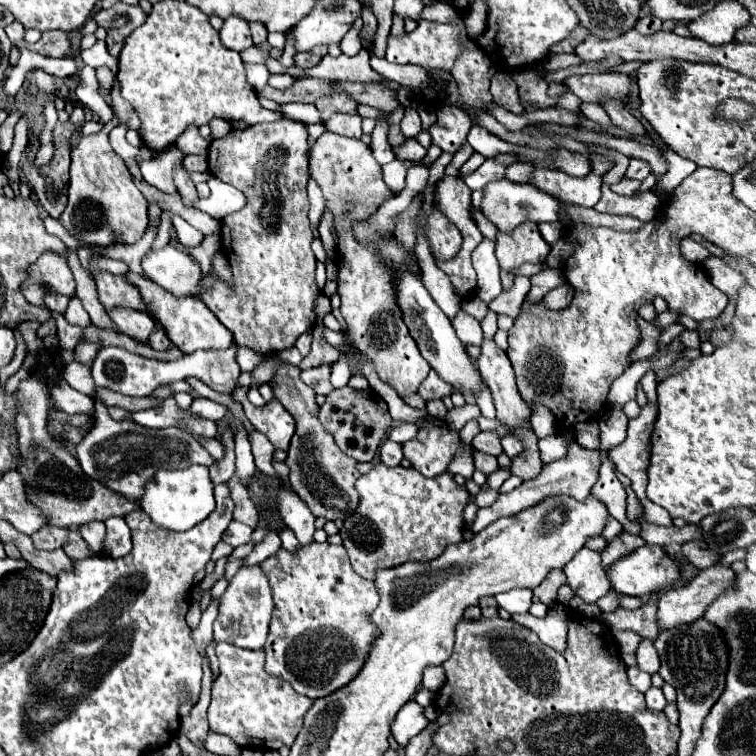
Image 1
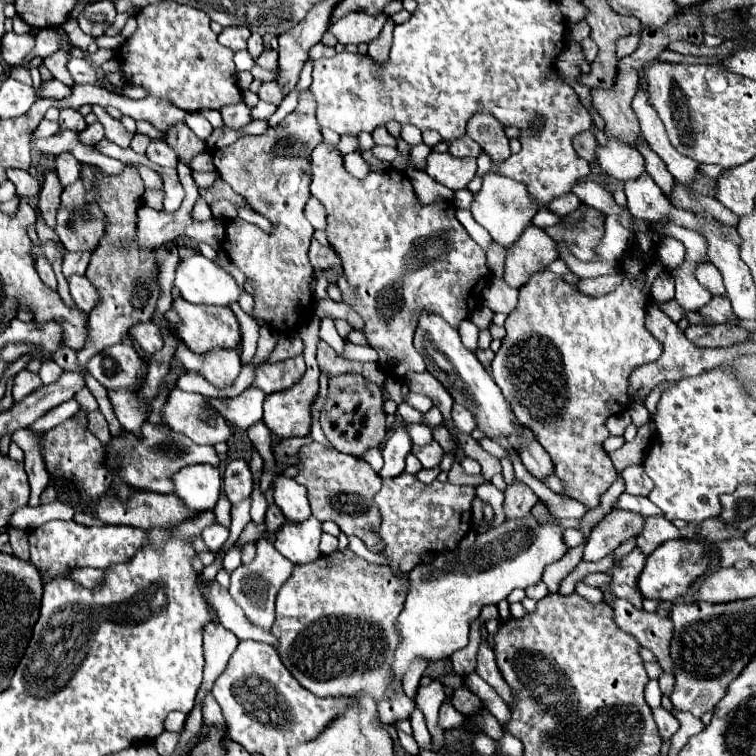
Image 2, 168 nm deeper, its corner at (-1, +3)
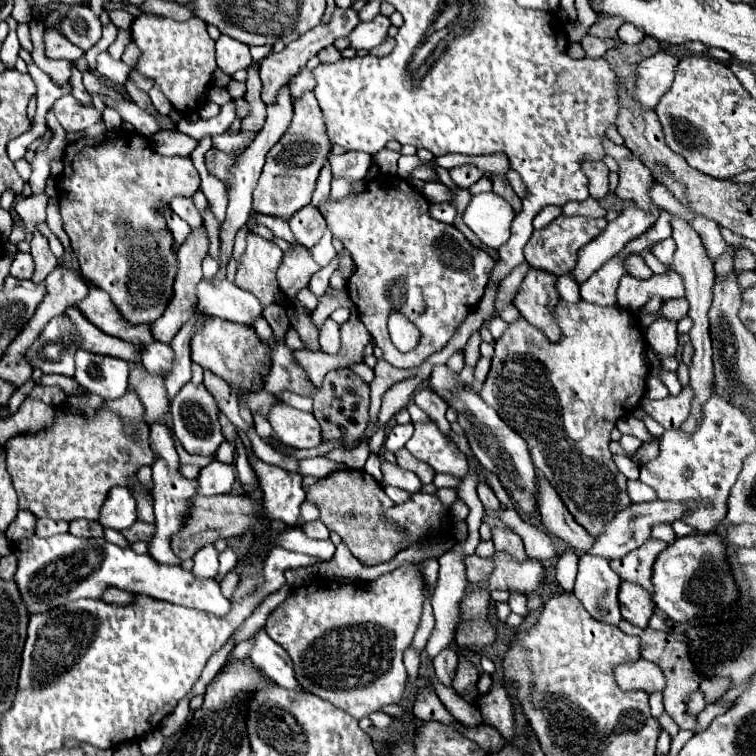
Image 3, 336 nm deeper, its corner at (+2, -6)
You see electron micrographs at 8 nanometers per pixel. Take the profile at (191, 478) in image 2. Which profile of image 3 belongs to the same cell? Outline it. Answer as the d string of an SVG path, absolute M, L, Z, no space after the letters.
M213 462L211 466L201 468L201 474L197 478L197 494L199 496L219 496L231 492L231 486L235 482L235 468L229 464Z

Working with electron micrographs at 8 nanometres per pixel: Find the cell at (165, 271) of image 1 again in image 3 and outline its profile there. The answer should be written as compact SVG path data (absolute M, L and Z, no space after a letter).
M203 278L197 284L197 308L207 316L237 324L253 324L253 320L261 316L259 300L229 280L213 282Z

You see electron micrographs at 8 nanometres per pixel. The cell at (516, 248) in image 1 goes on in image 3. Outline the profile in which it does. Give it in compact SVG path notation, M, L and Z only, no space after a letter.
M529 268L513 298L513 306L521 312L521 316L525 316L533 326L541 328L551 342L559 340L559 326L551 318L551 310L559 298L555 282L555 274Z

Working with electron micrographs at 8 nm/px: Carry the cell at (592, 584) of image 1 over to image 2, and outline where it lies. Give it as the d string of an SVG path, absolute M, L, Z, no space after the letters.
M612 509L590 533L584 549L584 561L596 561L610 555L618 545L638 537L644 527L644 515L626 509Z

